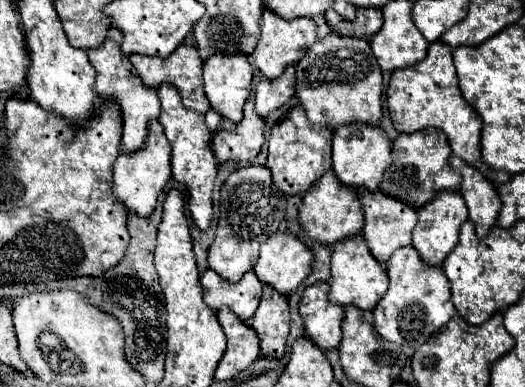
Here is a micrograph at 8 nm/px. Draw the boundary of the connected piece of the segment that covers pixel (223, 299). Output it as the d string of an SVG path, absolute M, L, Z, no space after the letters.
M206 269L206 273L202 275L202 285L206 291L204 301L210 307L220 309L222 305L228 305L244 321L248 321L258 309L264 287L264 283L256 277L254 269L244 273L238 283L224 281L216 271Z

